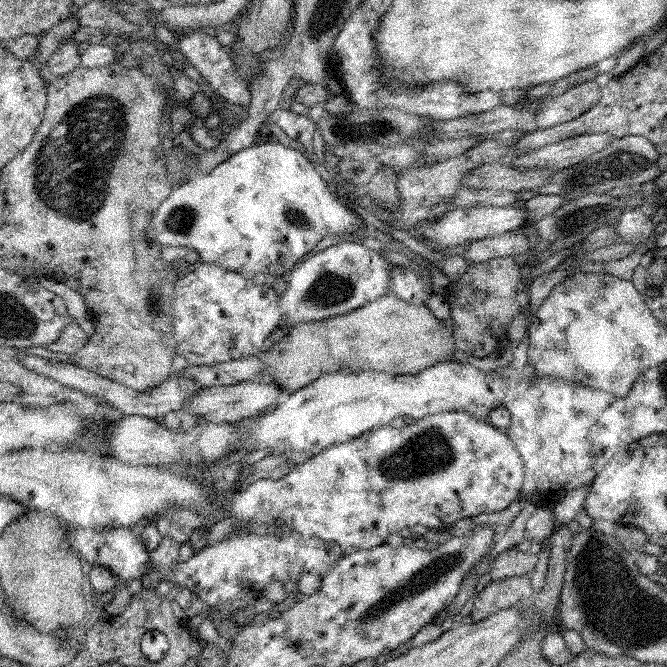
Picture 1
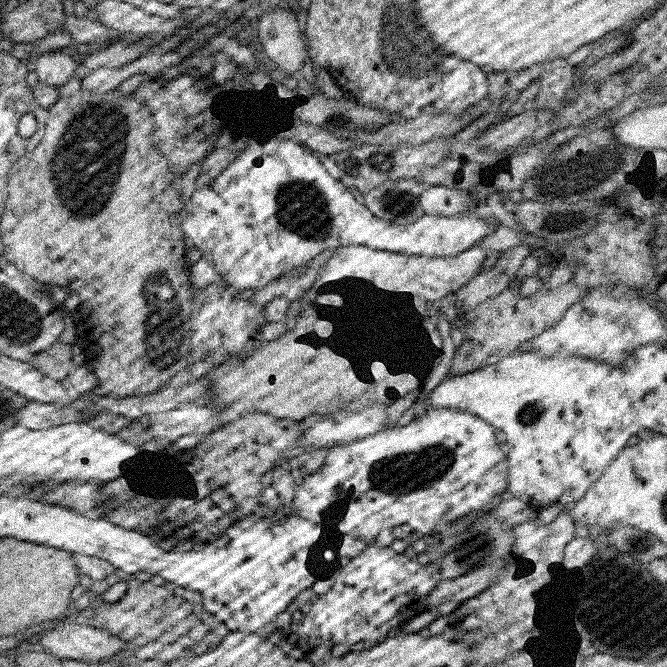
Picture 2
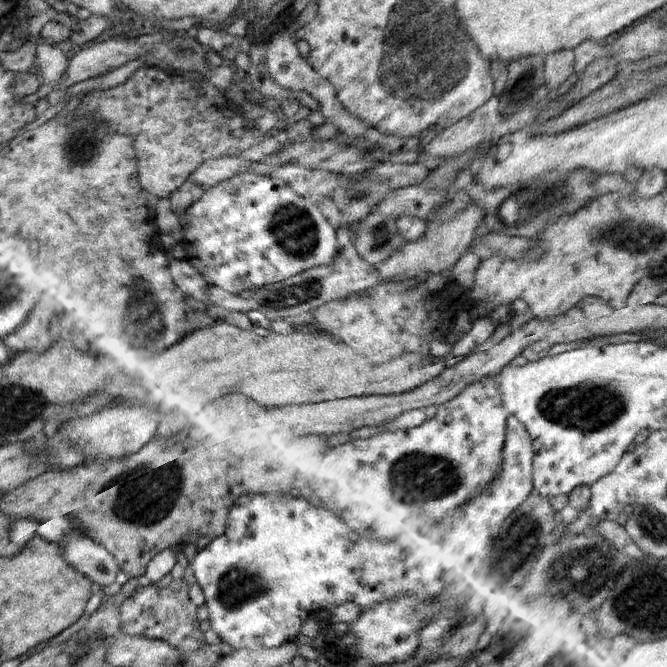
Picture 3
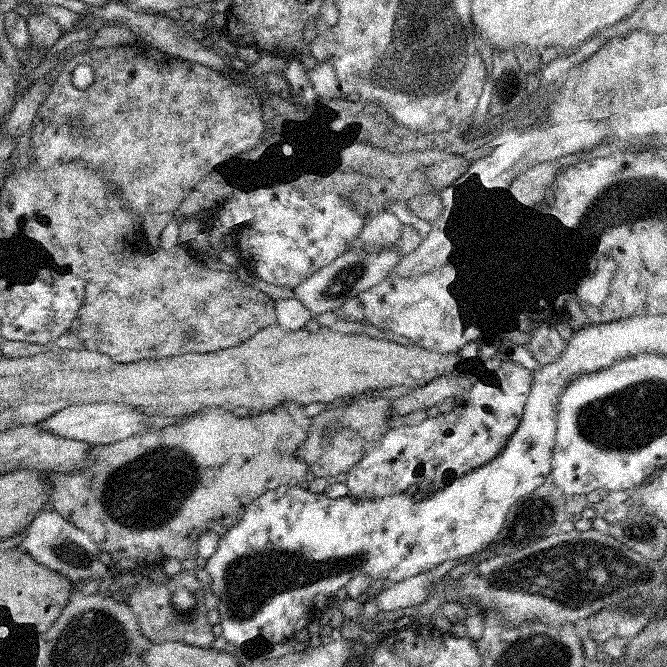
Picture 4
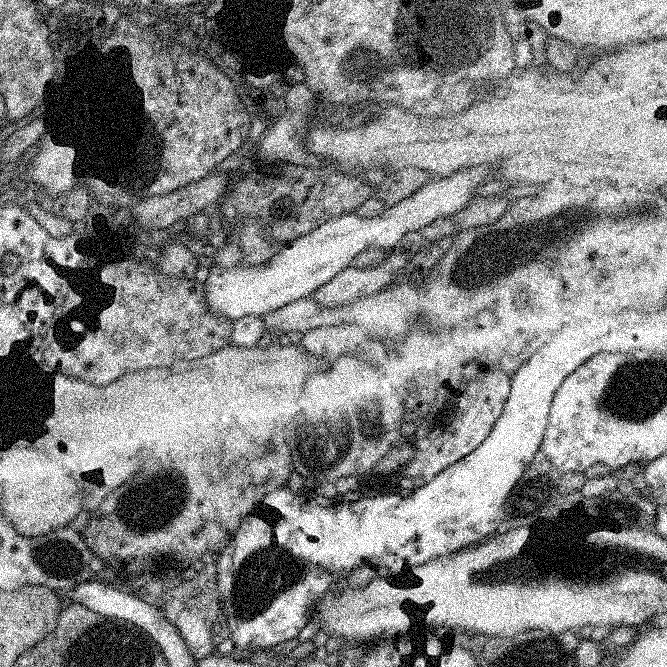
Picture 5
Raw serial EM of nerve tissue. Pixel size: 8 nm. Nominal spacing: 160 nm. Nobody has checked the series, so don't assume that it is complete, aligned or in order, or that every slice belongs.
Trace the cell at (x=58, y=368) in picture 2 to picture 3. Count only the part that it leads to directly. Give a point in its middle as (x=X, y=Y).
(x=35, y=336)

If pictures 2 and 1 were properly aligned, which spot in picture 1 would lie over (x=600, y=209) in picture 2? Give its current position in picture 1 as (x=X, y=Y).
(x=596, y=209)

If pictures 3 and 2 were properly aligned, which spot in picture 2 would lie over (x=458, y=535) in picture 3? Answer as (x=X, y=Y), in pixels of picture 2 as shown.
(x=438, y=522)

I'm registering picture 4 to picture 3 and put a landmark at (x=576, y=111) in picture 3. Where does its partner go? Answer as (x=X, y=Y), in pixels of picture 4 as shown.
(x=549, y=112)

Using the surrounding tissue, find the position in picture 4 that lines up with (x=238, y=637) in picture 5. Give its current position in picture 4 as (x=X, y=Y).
(x=236, y=632)

